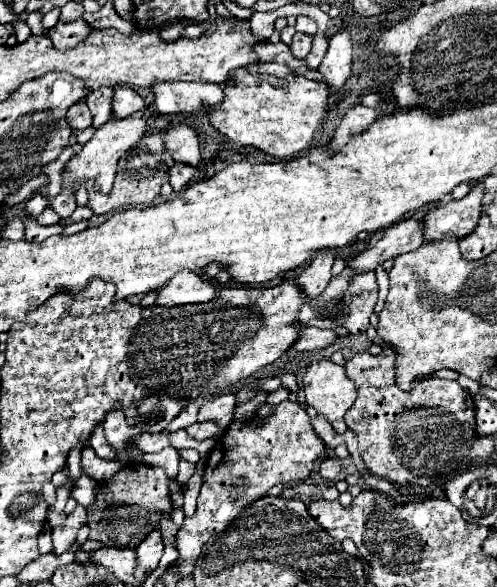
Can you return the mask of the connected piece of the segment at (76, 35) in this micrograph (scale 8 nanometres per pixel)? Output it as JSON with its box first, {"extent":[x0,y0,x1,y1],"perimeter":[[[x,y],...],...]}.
{"extent":[47,18,91,50],"perimeter":[[[79,18],[73,22],[57,22],[53,28],[47,30],[47,36],[55,44],[55,48],[67,50],[83,42],[89,36],[89,32],[91,32],[89,24],[83,18]]]}

